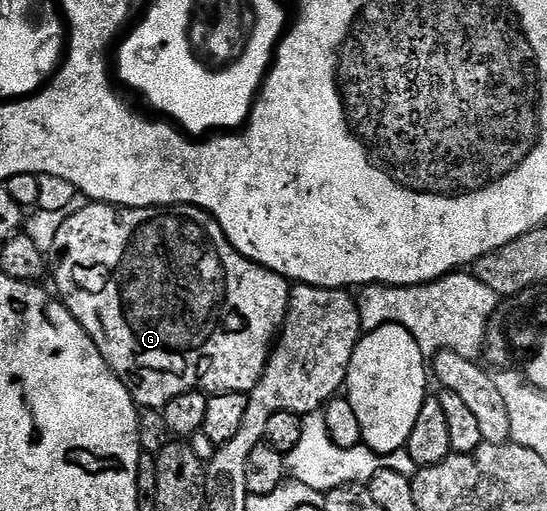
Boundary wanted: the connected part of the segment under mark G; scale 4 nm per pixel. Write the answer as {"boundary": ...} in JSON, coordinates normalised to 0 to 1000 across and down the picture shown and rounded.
{"boundary":[[[177,395],[152,397],[152,407],[144,405],[141,411],[130,413],[121,425],[117,442],[110,442],[110,458],[102,458],[102,474],[99,476],[99,489],[95,495],[95,540],[99,532],[99,556],[106,562],[104,577],[110,581],[121,605],[135,616],[146,630],[146,638],[154,638],[154,646],[168,661],[168,669],[176,669],[176,677],[183,685],[183,693],[190,701],[190,708],[197,708],[197,716],[219,740],[219,748],[227,748],[227,755],[238,767],[238,777],[245,781],[247,791],[254,800],[285,798],[298,800],[307,787],[314,787],[314,779],[322,779],[322,771],[336,771],[338,767],[373,767],[389,771],[395,767],[446,767],[457,765],[470,755],[475,740],[486,722],[486,706],[494,703],[497,675],[503,671],[505,659],[516,646],[516,632],[523,626],[523,609],[527,607],[527,591],[530,589],[530,568],[534,562],[532,550],[525,548],[521,540],[505,536],[497,528],[490,528],[483,521],[475,521],[468,513],[461,513],[453,505],[446,505],[446,497],[439,497],[417,474],[417,466],[410,458],[410,450],[397,434],[391,432],[384,417],[371,411],[371,407],[355,407],[349,399],[322,399],[309,407],[227,407],[212,399],[181,399]]]}

